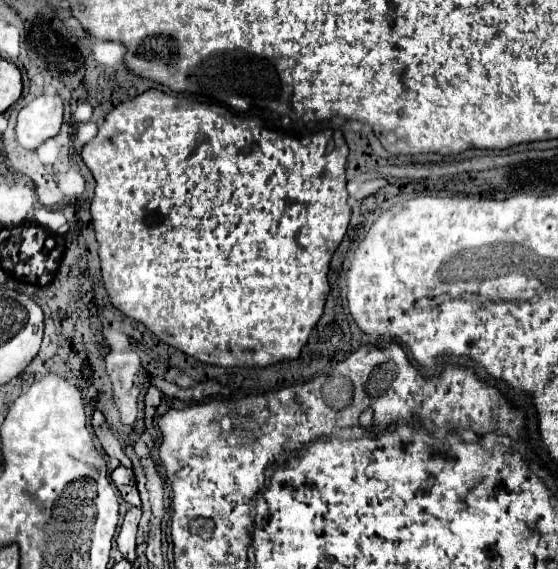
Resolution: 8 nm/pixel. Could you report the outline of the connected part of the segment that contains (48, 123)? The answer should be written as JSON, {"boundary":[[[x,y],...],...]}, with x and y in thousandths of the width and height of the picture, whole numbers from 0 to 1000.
{"boundary":[[[77,165],[38,190],[30,204],[30,246],[41,260],[59,264],[95,243],[113,214],[113,176],[102,165]]]}

